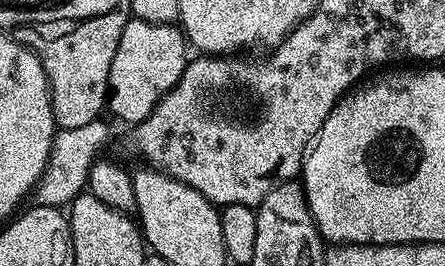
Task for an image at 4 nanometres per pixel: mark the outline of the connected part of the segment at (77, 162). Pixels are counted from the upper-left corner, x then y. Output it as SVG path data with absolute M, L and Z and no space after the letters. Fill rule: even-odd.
M106 118L89 121L89 125L77 125L77 129L64 127L56 130L55 140L49 153L49 161L43 175L35 184L33 199L41 207L66 208L76 197L84 194L89 169L100 158L103 146L111 139L111 127Z

